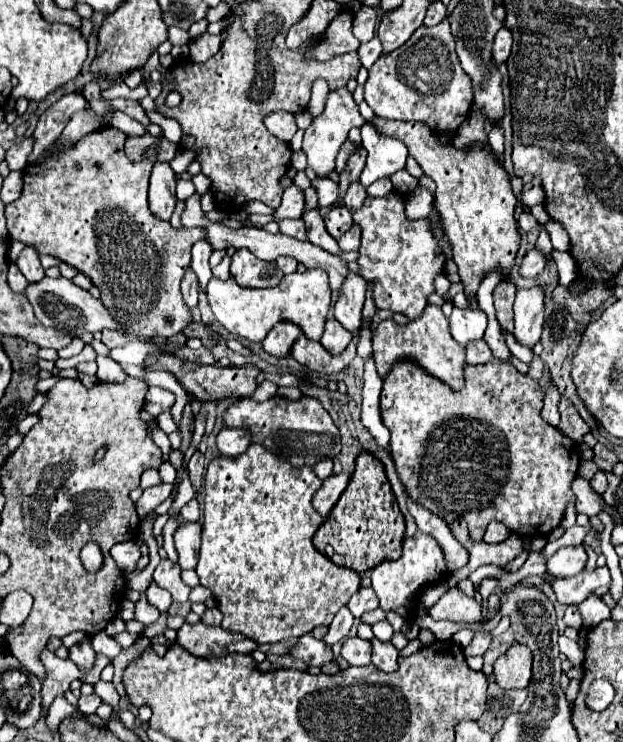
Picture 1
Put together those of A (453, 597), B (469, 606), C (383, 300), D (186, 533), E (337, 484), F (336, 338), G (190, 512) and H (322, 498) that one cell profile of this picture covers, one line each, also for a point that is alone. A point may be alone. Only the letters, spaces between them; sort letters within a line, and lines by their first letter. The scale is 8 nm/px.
A B
C
D
E H
F
G

